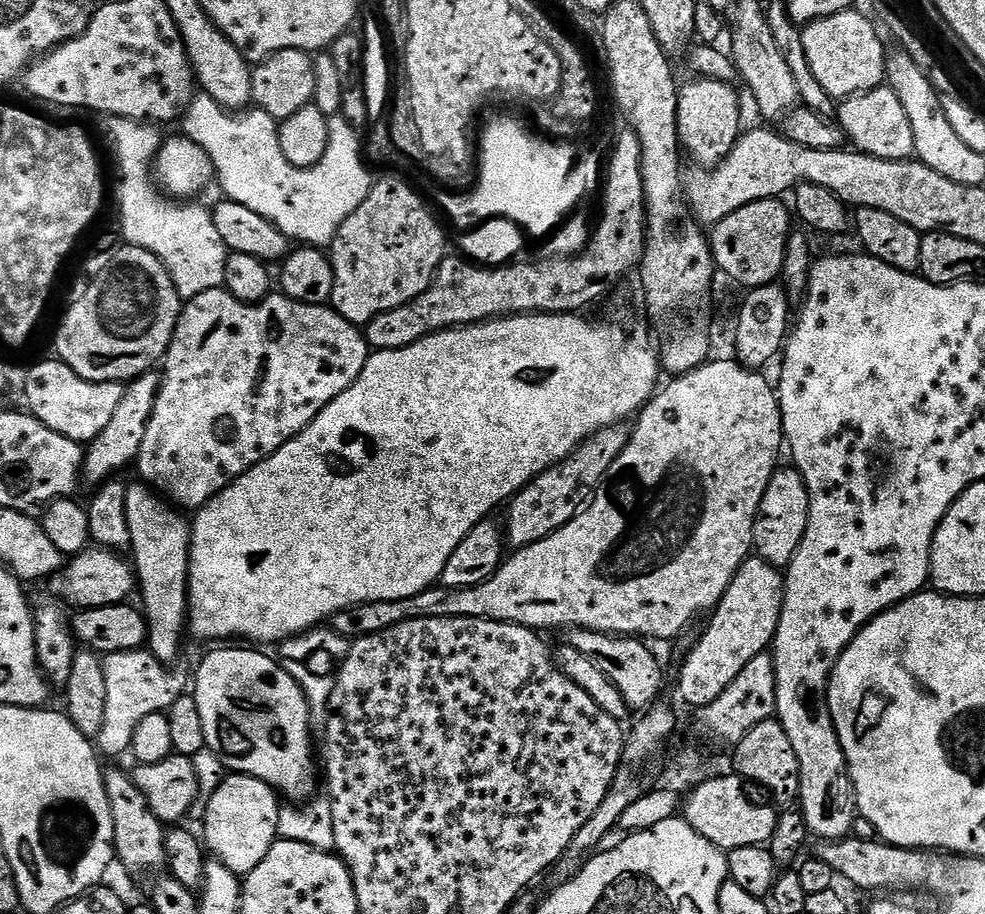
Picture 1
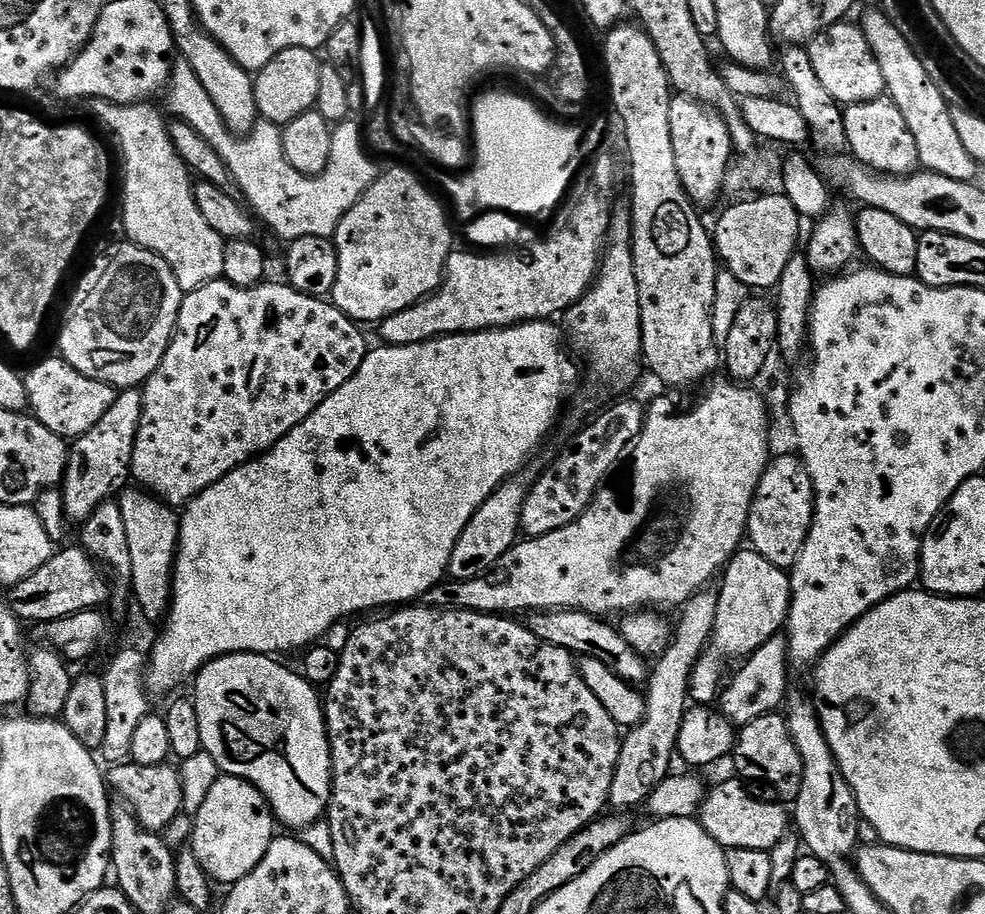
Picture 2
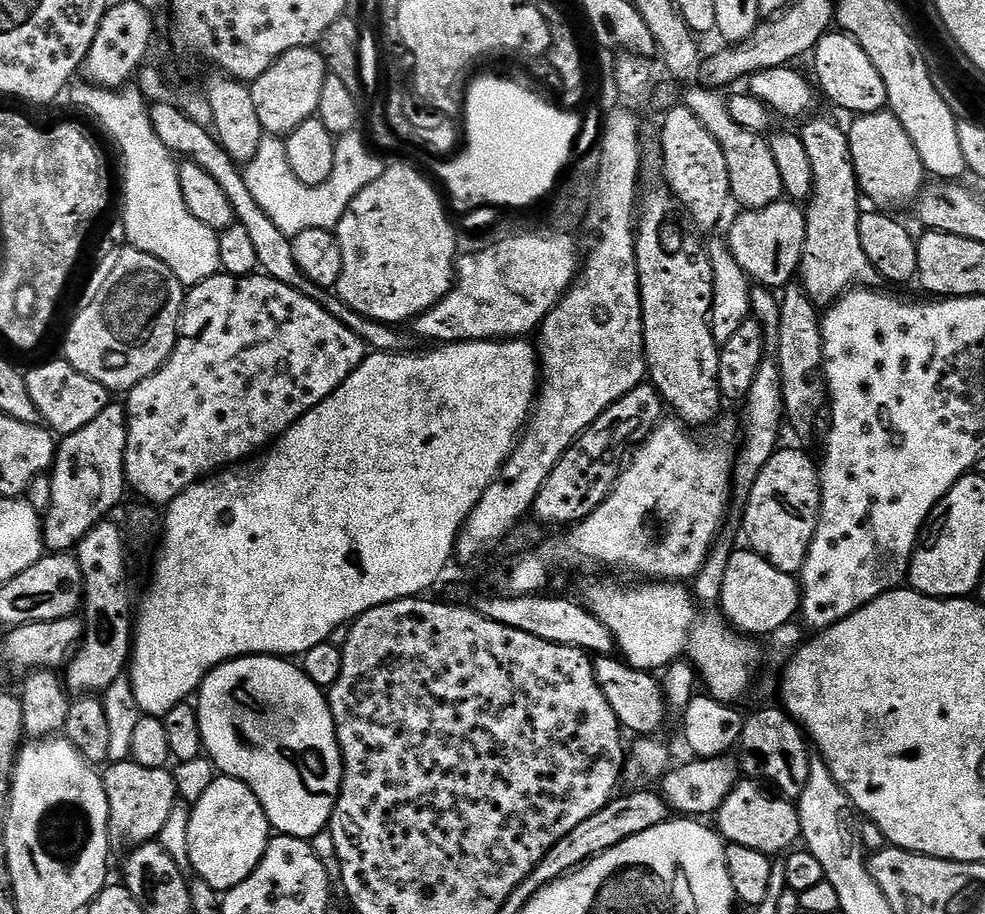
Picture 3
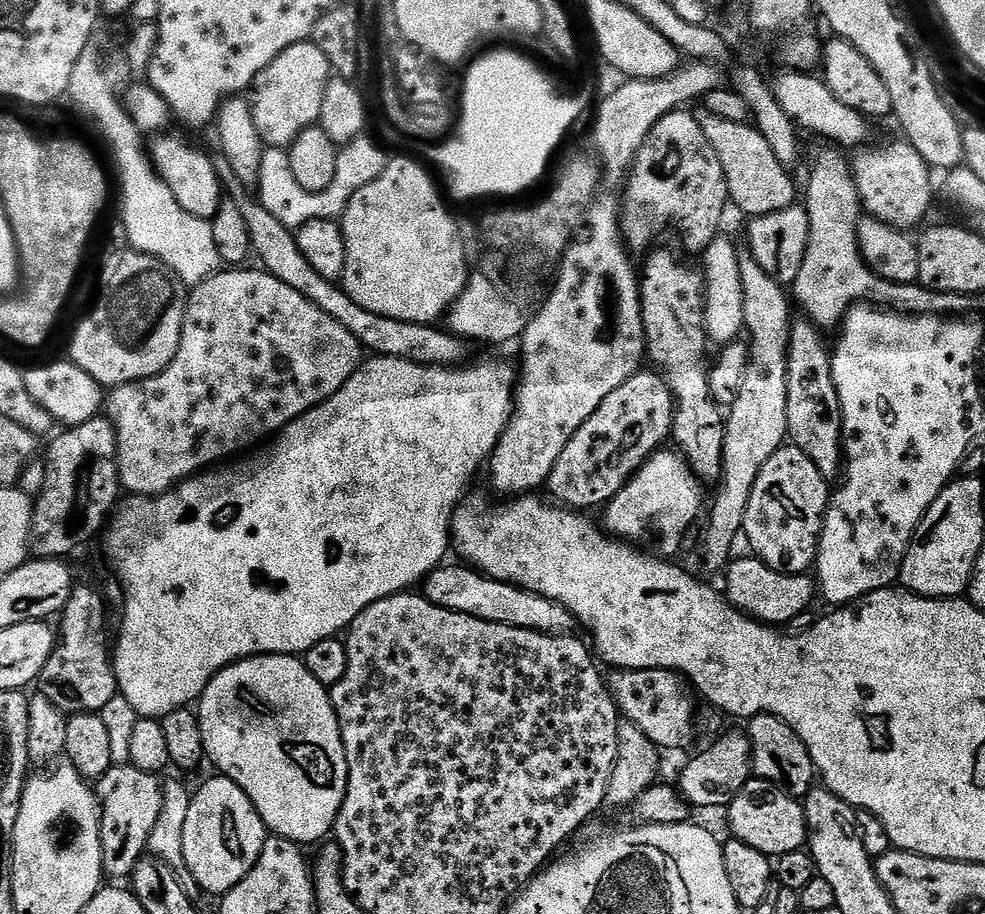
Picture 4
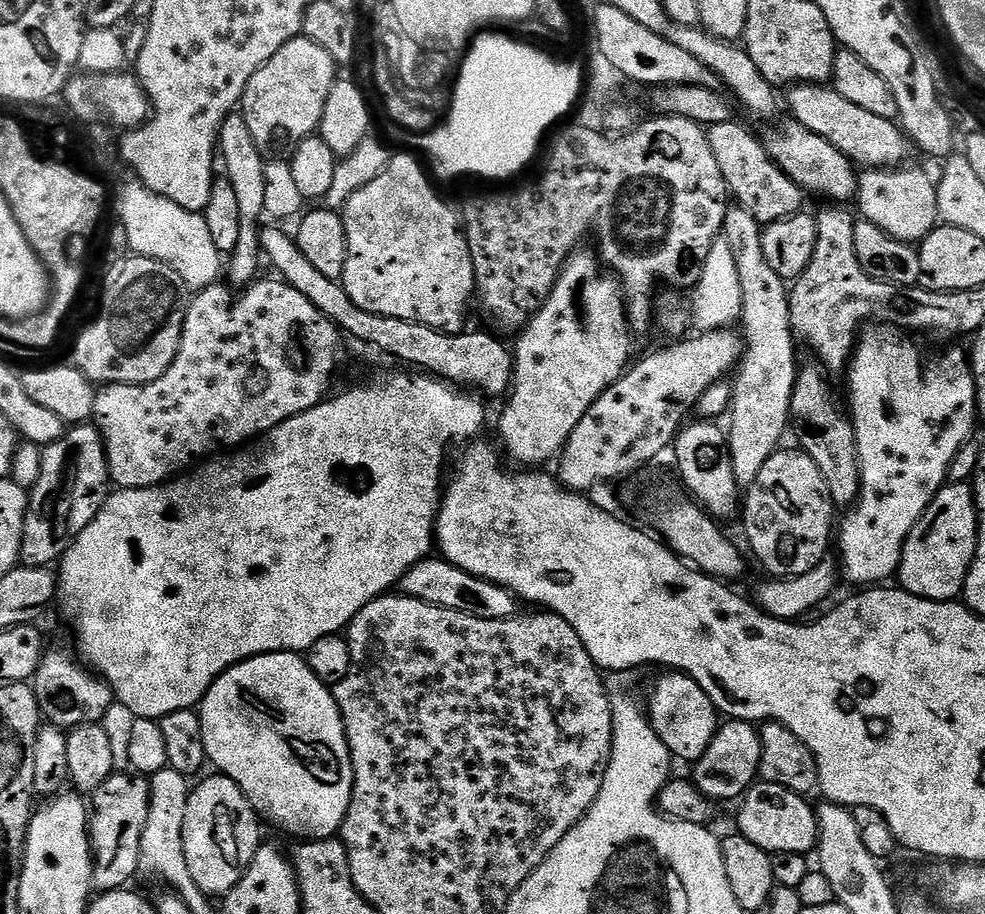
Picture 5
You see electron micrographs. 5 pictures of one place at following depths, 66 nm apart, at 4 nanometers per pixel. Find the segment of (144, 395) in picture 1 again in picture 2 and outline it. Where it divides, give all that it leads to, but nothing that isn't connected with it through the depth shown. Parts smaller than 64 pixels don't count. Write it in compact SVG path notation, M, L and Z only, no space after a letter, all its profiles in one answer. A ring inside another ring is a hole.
M126 388L117 395L114 406L102 414L98 426L71 441L62 481L64 514L69 521L88 520L98 506L109 503L129 483L134 442L141 418L142 395L135 388Z

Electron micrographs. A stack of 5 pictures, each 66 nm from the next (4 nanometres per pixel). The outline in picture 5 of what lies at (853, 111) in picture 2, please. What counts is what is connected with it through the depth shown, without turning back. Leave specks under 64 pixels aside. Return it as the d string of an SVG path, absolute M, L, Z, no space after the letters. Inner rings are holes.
M897 166L891 170L873 168L864 170L858 176L858 201L863 219L874 222L878 230L886 230L894 238L902 242L915 245L926 239L937 227L940 215L938 214L937 181L932 180L920 168Z

